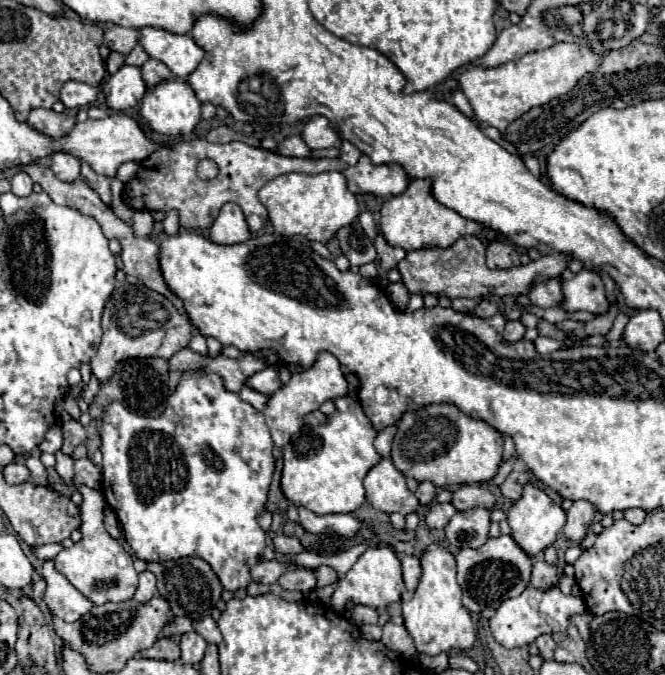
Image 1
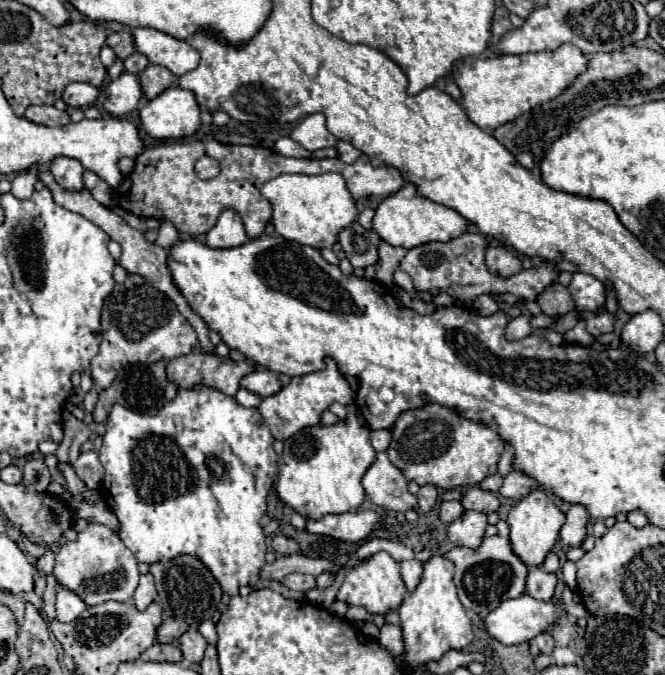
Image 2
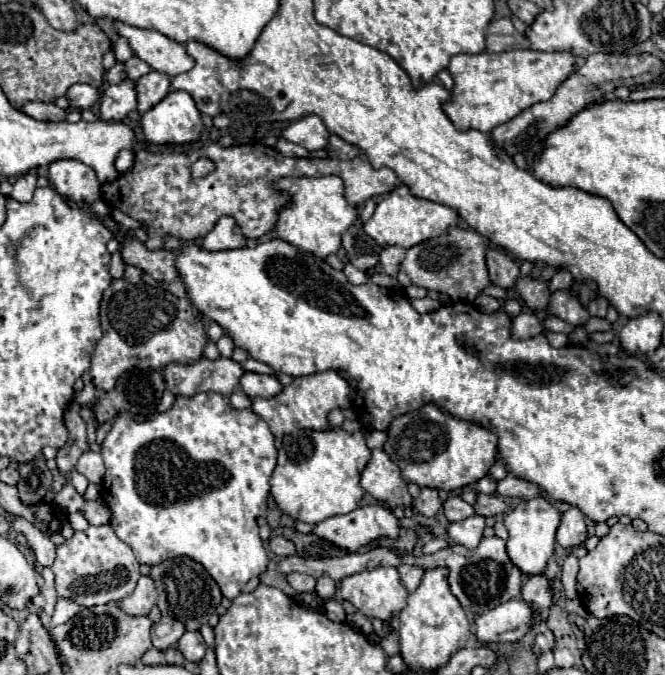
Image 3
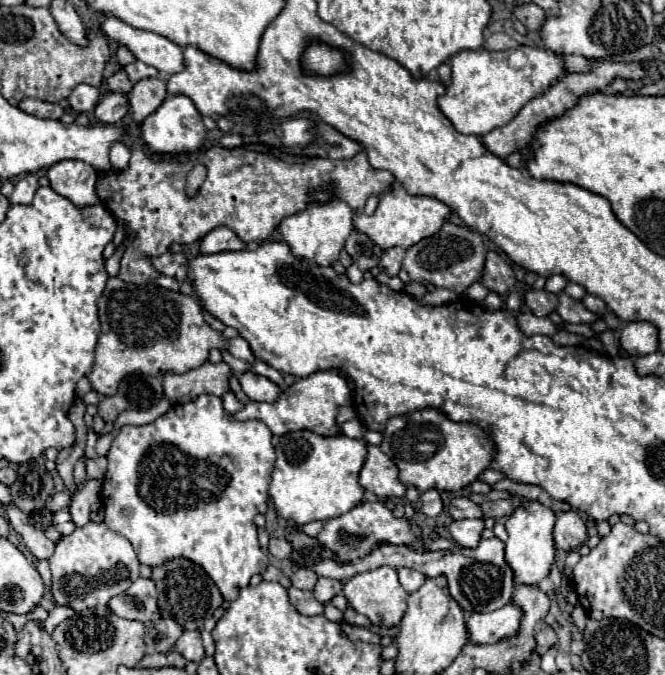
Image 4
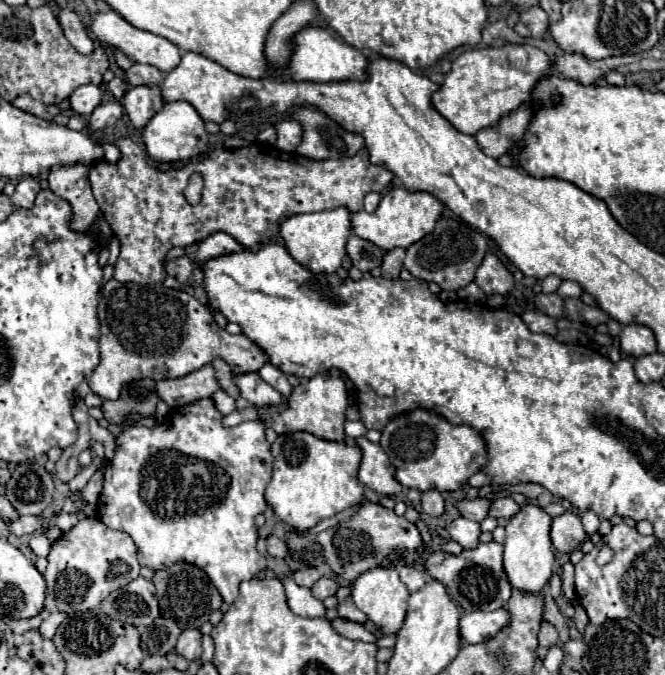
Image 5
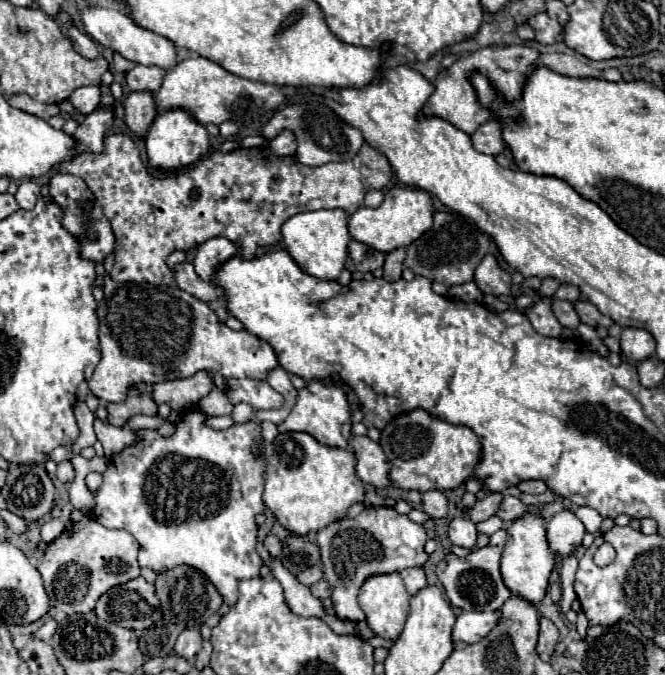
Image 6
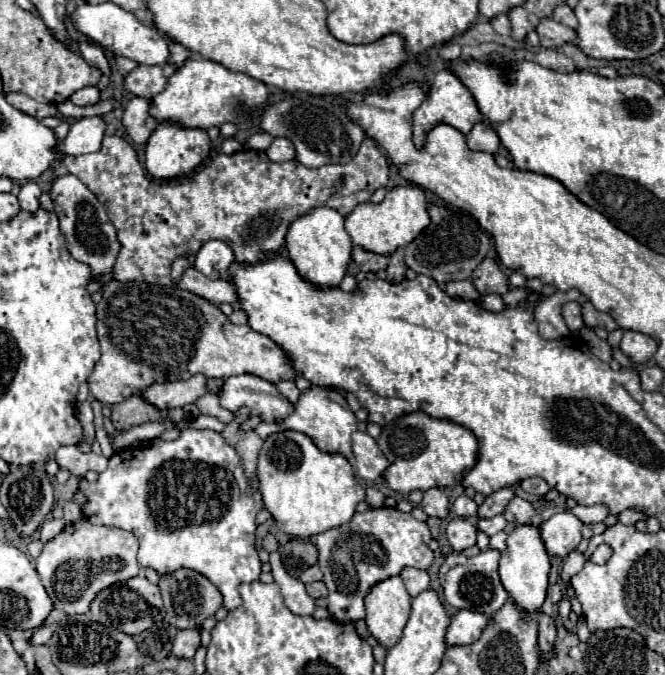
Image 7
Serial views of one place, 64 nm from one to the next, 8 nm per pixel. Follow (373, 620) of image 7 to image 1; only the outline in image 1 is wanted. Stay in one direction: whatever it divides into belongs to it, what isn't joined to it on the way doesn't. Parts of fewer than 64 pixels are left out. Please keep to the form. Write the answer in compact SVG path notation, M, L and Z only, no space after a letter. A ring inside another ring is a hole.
M368 548L358 562L350 568L344 580L338 582L338 588L332 596L330 606L338 612L344 610L346 602L354 604L364 604L374 610L386 610L392 602L400 602L404 592L404 580L402 580L402 570L400 570L400 560L392 548Z

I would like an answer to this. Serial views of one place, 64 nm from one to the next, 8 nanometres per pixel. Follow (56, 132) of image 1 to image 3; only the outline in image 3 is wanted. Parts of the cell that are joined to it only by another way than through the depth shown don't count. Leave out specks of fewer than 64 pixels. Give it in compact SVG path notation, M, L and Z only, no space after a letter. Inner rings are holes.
M26 102L22 106L24 114L36 118L36 120L52 120L52 122L60 122L66 118L66 112L62 108L58 108L56 104L46 104L46 102Z

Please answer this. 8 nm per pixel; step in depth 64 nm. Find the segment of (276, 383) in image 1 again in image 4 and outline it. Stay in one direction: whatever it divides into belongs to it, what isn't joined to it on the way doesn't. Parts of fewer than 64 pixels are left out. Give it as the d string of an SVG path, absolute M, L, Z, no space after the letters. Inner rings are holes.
M244 372L244 374L240 374L238 380L240 380L244 394L256 402L276 402L280 392L282 392L280 386L276 386L268 378L258 376L254 372Z

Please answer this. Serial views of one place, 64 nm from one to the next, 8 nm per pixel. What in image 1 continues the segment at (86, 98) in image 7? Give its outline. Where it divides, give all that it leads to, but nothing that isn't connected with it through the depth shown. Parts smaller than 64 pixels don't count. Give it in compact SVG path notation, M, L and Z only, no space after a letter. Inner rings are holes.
M66 82L60 92L60 100L70 110L92 104L96 100L96 96L98 96L98 88L84 84L84 82Z

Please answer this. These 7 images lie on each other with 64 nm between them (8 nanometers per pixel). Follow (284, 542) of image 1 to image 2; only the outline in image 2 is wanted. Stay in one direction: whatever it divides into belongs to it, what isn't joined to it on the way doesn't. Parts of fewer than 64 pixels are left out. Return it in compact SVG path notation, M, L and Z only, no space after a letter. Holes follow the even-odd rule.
M276 534L272 538L272 550L278 556L288 556L288 554L298 554L298 544L292 538L286 538L282 534Z

